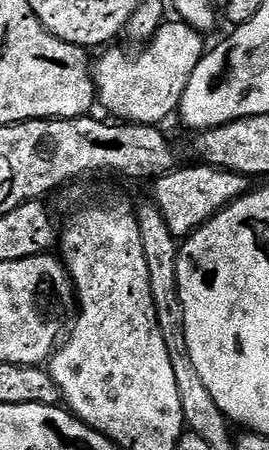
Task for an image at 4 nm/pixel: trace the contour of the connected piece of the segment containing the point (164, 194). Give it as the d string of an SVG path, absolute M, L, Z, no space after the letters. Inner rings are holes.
M196 164L182 165L169 174L163 174L152 183L152 201L163 212L163 220L167 220L167 228L171 228L173 237L184 240L205 222L210 222L220 210L225 210L232 202L237 202L250 193L250 179L233 170L220 170L218 166Z

